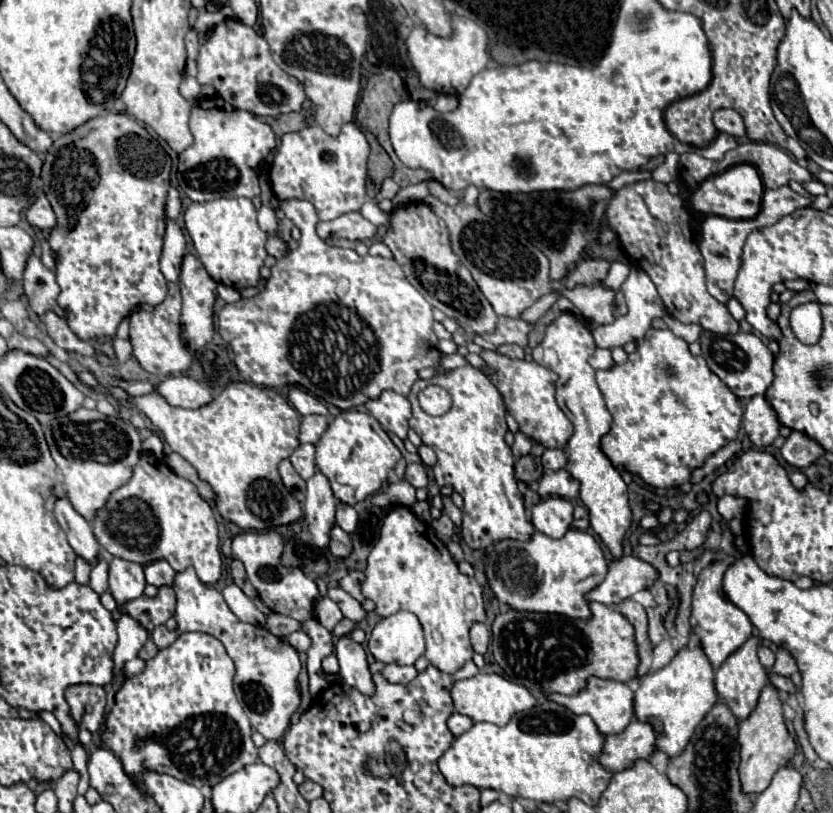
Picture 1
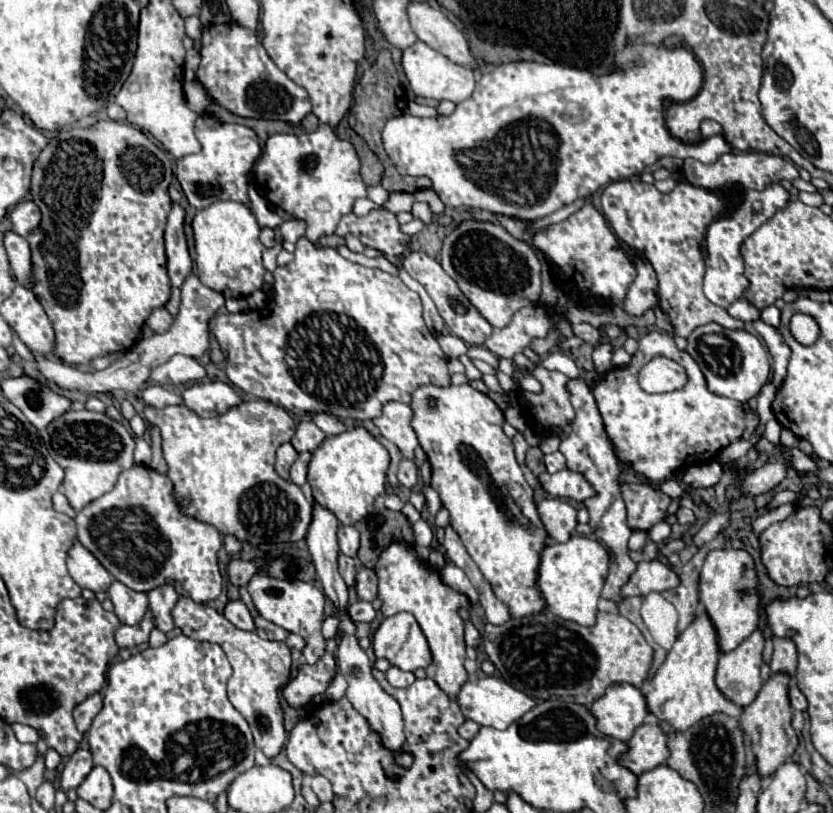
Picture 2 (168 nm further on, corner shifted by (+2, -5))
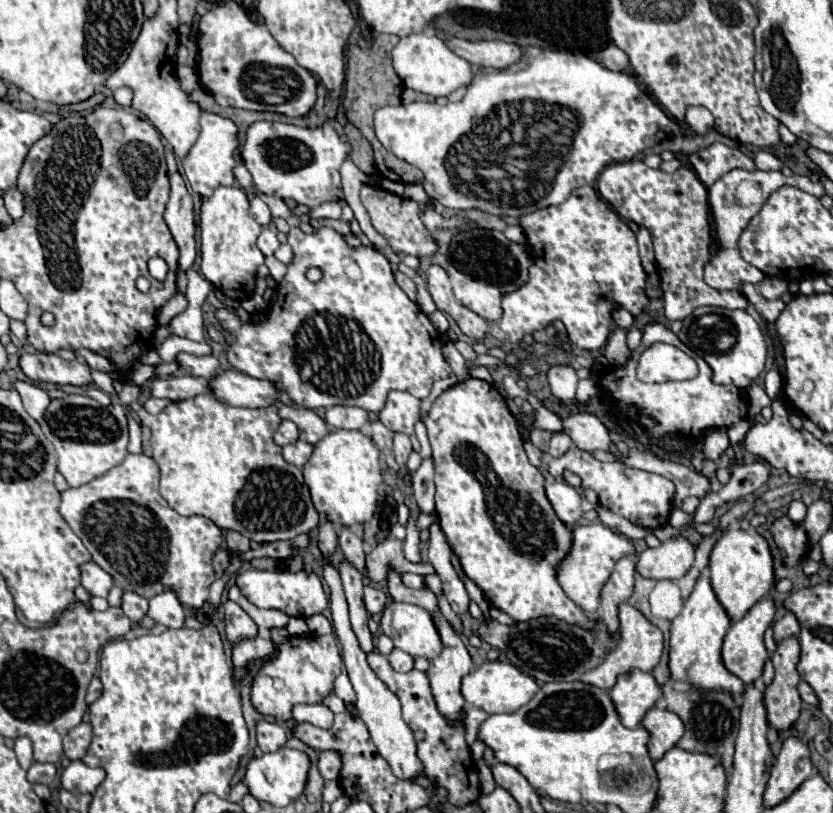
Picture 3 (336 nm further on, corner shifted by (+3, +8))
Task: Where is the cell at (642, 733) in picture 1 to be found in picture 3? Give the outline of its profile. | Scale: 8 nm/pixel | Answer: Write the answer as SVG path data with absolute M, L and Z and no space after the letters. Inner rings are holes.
M651 708L641 724L651 734L649 754L653 760L661 760L667 750L677 746L679 738L685 732L685 726L681 724L681 718L677 714L659 708Z

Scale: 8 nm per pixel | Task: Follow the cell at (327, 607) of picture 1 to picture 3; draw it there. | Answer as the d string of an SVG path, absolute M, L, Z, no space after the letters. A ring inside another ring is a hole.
M317 614L317 616L309 616L307 620L307 626L313 634L331 634L333 628L331 628L331 622L323 616L323 614Z

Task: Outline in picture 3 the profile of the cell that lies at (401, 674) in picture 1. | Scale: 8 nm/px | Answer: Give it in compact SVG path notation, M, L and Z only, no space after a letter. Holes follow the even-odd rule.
M395 648L395 650L389 654L389 662L391 662L391 666L393 666L397 672L409 672L409 670L413 670L415 658L409 656L407 652Z

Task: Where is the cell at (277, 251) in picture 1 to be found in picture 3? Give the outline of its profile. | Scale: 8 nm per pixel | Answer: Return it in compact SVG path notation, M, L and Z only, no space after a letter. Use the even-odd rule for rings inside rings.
M251 196L251 216L253 216L261 226L269 226L269 224L271 224L269 206L267 206L259 196Z

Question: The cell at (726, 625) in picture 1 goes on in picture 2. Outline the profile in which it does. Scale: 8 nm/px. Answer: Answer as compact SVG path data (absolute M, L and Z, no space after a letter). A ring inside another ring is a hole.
M716 549L710 551L698 583L698 599L706 609L706 615L710 617L716 635L718 635L718 647L722 653L728 653L736 649L754 629L758 627L758 587L754 577L754 561L752 557L742 549Z

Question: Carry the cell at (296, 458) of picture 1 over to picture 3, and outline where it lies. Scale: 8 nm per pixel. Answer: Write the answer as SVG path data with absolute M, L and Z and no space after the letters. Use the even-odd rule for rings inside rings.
M297 440L297 444L287 444L283 448L283 458L289 462L289 464L295 464L299 468L303 468L303 464L307 462L307 458L311 456L313 452L313 446L305 440Z

